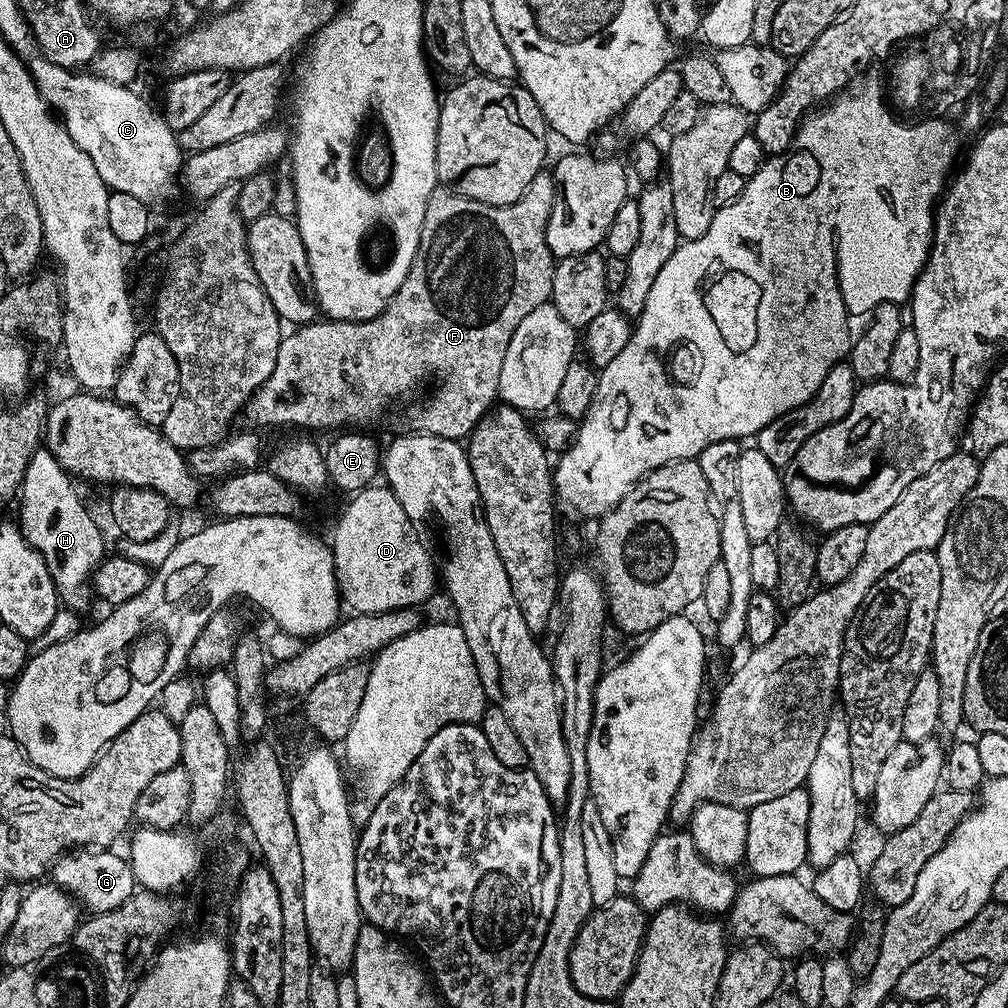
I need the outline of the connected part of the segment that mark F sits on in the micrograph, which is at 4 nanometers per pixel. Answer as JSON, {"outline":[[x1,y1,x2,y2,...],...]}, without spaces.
{"outline":[[542,170,534,174,530,186,514,203,506,206,490,206,482,202,474,202,470,198,460,196,447,186,438,186,430,194,426,202,426,214,420,217,420,237,418,238,418,250,412,257,412,265,396,293,388,299,388,305,380,311,378,316,369,320,330,320,317,319,311,324,299,325,295,330,289,331,283,337,278,346,278,358,274,370,270,376,262,382,255,394,248,400,242,409,242,416,249,420,249,425,257,429,284,428,287,424,293,424,296,430,308,430,304,428,338,428,344,430,349,426,364,426,371,420,376,420,383,414,384,408,388,408,399,396,412,392,423,380,433,380,436,385,432,393,413,410,408,416,408,428,414,432,425,432,438,438,450,438,463,441,471,436,476,429,476,423,483,416,487,416,490,409,497,403,500,391,500,379,502,378,502,362,506,362,506,346,510,346,510,338,514,338,514,330,518,330,518,322,530,314,538,306,549,303,552,298,554,286,554,270,558,260,552,255,550,246,546,246,546,222,550,218,553,208,556,207,558,193,556,191,556,177,551,171]]}

